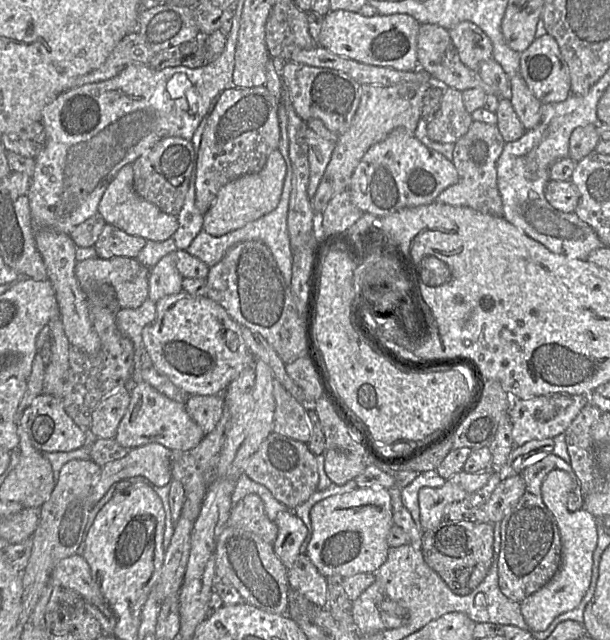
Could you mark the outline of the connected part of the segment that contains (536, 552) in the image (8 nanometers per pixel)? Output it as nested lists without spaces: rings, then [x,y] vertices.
[[[550,453],[534,464],[522,469],[520,475],[525,482],[525,491],[511,511],[494,527],[494,556],[497,561],[498,584],[509,599],[521,602],[541,587],[556,573],[561,561],[561,539],[556,519],[545,505],[541,485],[553,469],[567,471],[572,477],[566,506],[569,511],[583,508],[585,494],[569,462]]]

